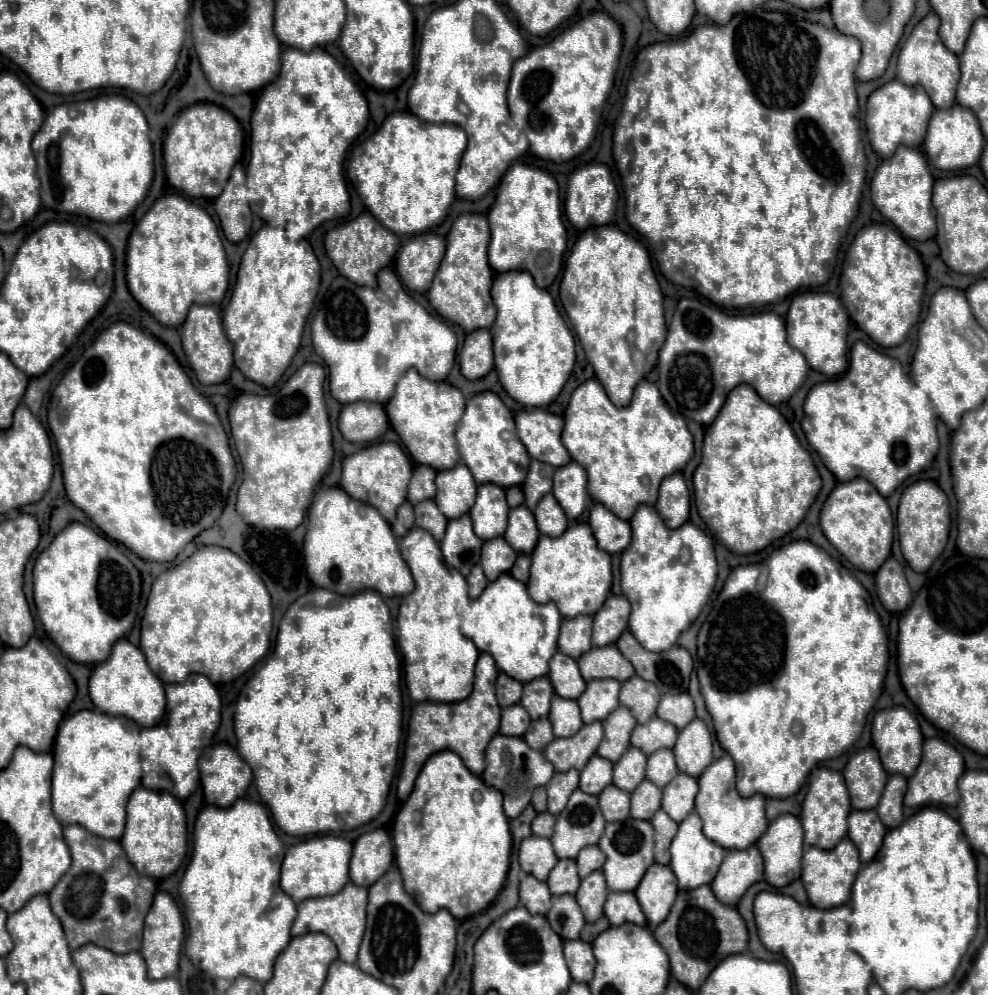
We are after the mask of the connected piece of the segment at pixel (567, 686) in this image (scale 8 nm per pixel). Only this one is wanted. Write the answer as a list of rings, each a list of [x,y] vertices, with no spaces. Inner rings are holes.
[[[560,651],[550,661],[548,679],[552,681],[552,687],[554,687],[556,695],[560,695],[560,697],[578,699],[580,693],[584,693],[586,681],[580,677],[576,659],[572,659]]]

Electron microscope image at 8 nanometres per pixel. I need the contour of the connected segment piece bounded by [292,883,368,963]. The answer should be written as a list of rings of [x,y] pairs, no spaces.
[[[346,883],[344,889],[336,895],[306,899],[298,905],[298,917],[292,925],[292,935],[304,935],[310,931],[324,933],[338,947],[340,959],[344,963],[356,963],[358,947],[360,947],[364,927],[366,927],[366,901],[368,901],[368,889],[360,885],[352,885],[352,883]]]

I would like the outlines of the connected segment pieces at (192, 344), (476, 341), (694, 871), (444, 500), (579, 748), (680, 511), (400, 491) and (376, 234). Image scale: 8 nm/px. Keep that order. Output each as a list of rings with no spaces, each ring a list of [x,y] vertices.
[[[192,305],[182,331],[182,349],[188,357],[188,363],[192,367],[192,371],[196,373],[198,381],[202,385],[214,385],[214,383],[224,383],[230,377],[230,369],[232,369],[232,343],[228,341],[224,329],[222,329],[222,319],[220,313],[210,307],[210,305]]]
[[[478,329],[466,335],[464,347],[460,351],[460,371],[466,379],[474,381],[484,377],[494,365],[492,355],[492,335],[488,329]]]
[[[690,813],[678,827],[676,837],[672,839],[670,845],[670,867],[678,879],[680,889],[696,889],[700,885],[708,885],[714,881],[716,877],[716,869],[720,867],[720,861],[724,859],[724,849],[720,845],[716,845],[714,841],[710,841],[708,837],[704,837],[702,833],[702,821],[696,813]]]
[[[456,465],[452,469],[440,471],[436,475],[436,505],[448,519],[466,515],[476,499],[476,481],[468,473],[466,465]]]
[[[590,723],[584,725],[576,735],[566,739],[554,739],[544,749],[544,757],[554,765],[556,771],[568,771],[568,769],[582,769],[586,761],[596,753],[600,741],[604,737],[602,723]]]
[[[680,473],[666,477],[664,485],[660,485],[656,511],[670,529],[676,529],[688,521],[690,493]]]
[[[392,441],[367,445],[354,455],[348,455],[342,461],[342,479],[340,487],[358,501],[364,501],[380,511],[380,515],[392,523],[396,509],[406,501],[406,487],[412,477],[412,461],[408,455],[404,455],[402,447]]]
[[[370,213],[358,215],[354,221],[332,229],[326,235],[326,253],[346,279],[350,279],[356,285],[366,285],[372,287],[376,285],[376,273],[383,267],[391,265],[398,250],[398,237],[384,229]]]

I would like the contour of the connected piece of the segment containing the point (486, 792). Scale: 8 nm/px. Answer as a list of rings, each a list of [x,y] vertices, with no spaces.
[[[440,751],[440,753],[434,753],[422,767],[418,779],[416,779],[416,785],[414,785],[414,791],[410,793],[408,801],[403,802],[398,815],[396,815],[396,821],[394,821],[394,829],[392,829],[392,839],[394,839],[394,853],[396,853],[396,867],[404,879],[404,889],[408,895],[412,895],[416,899],[416,903],[420,905],[420,909],[424,909],[426,913],[436,913],[438,909],[448,909],[456,919],[464,919],[464,917],[470,917],[470,915],[476,915],[480,911],[484,911],[494,899],[496,895],[500,893],[504,881],[506,881],[506,873],[508,873],[508,865],[510,865],[510,847],[512,847],[512,837],[510,837],[510,827],[508,827],[508,817],[504,815],[502,811],[502,805],[500,805],[500,793],[496,793],[496,789],[488,789],[484,785],[484,781],[470,773],[466,769],[466,765],[460,761],[460,757],[452,751]]]

